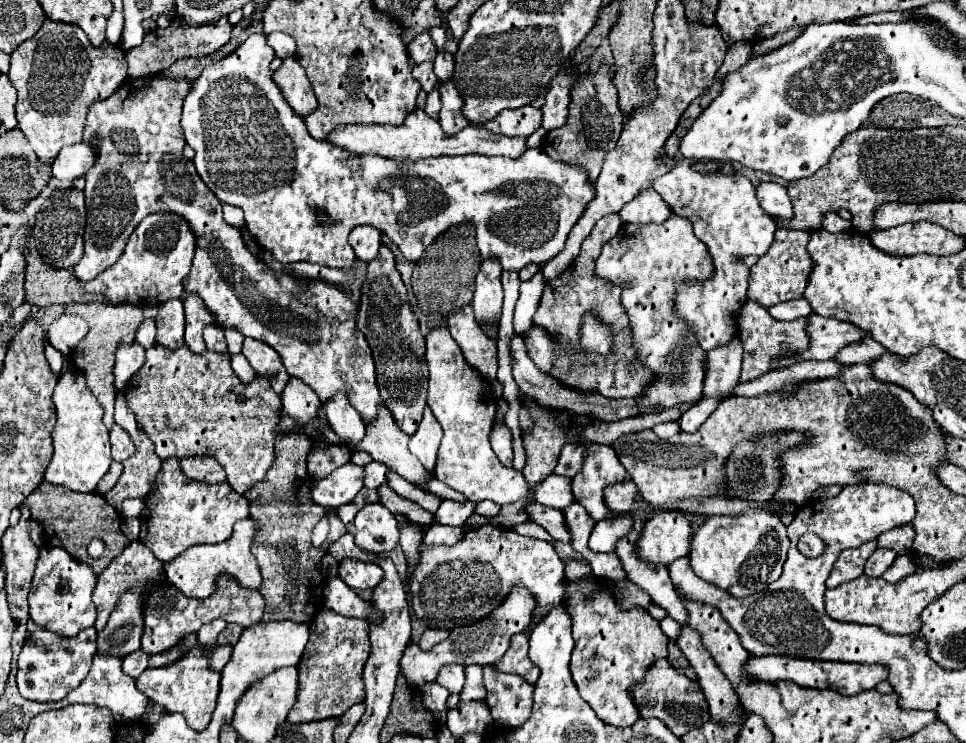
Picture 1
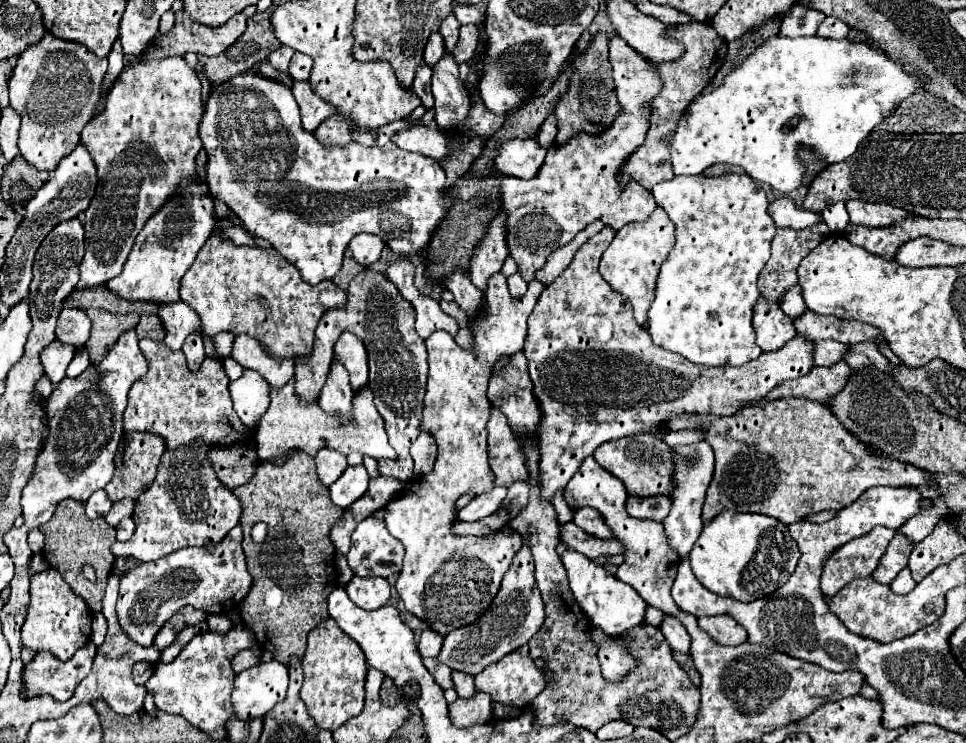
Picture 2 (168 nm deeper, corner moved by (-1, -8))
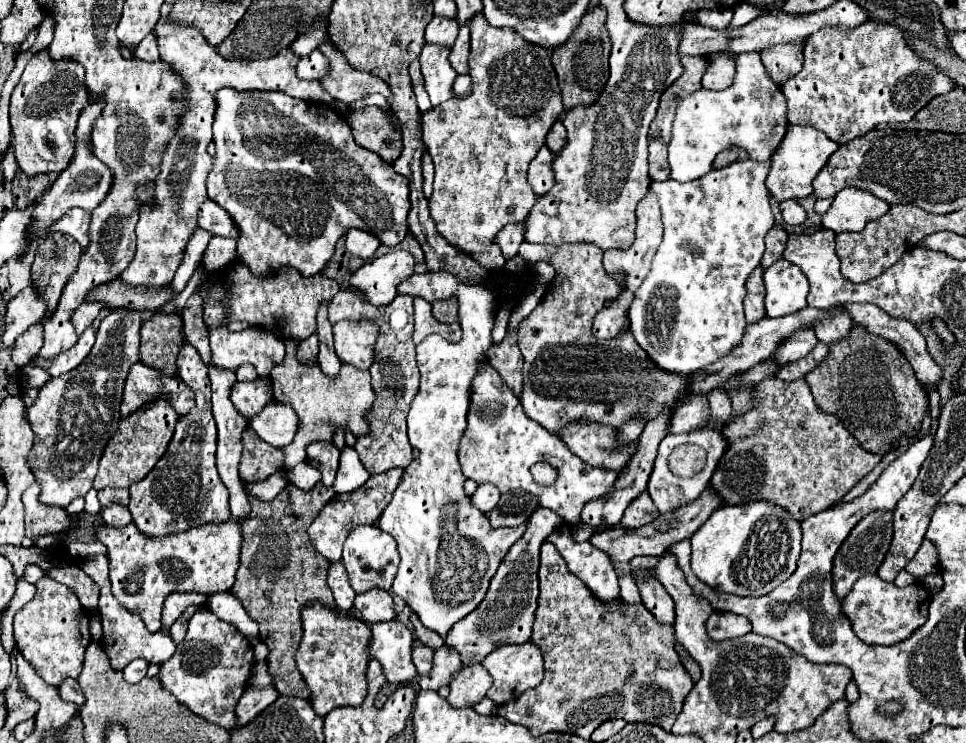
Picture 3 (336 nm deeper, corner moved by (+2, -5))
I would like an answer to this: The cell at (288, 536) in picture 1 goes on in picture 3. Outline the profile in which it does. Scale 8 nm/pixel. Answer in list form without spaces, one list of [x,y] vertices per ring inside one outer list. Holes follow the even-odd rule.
[[[290,484],[272,502],[250,498],[252,514],[242,522],[244,544],[232,594],[260,626],[260,638],[270,648],[270,676],[274,676],[274,686],[282,696],[286,694],[310,700],[310,688],[306,688],[296,666],[296,652],[302,640],[302,608],[316,598],[328,608],[336,608],[326,584],[330,562],[324,556],[318,556],[308,540],[308,526],[334,494],[334,488],[326,488],[324,484],[318,484],[310,492],[300,492]]]

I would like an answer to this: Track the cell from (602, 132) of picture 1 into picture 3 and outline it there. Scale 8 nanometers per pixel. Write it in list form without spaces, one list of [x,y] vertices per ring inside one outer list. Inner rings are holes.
[[[600,4],[588,10],[578,28],[572,32],[570,40],[552,52],[552,64],[558,74],[558,84],[562,88],[562,100],[566,110],[578,104],[592,104],[602,92],[608,80],[608,56],[610,56],[610,36],[606,32],[606,8]]]

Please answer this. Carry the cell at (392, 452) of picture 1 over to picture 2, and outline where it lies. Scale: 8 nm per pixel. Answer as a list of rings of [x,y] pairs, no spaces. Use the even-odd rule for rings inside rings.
[[[291,379],[285,387],[271,393],[271,403],[257,427],[257,455],[261,461],[271,461],[281,465],[289,449],[301,449],[307,455],[315,457],[319,449],[327,447],[343,455],[349,455],[351,451],[359,451],[361,455],[369,455],[377,461],[397,459],[397,453],[387,443],[385,423],[373,403],[373,393],[369,387],[365,387],[353,397],[353,413],[355,413],[355,419],[343,421],[321,411],[317,403],[301,405],[293,391],[293,379]]]

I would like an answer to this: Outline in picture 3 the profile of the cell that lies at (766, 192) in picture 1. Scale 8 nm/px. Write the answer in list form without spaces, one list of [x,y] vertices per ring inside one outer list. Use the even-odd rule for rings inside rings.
[[[784,200],[780,204],[780,210],[782,210],[784,222],[790,226],[802,226],[806,220],[806,210],[796,200]]]

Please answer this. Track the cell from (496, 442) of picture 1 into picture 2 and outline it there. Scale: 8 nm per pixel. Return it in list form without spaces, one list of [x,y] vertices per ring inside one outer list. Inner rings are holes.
[[[495,487],[487,495],[475,497],[467,507],[463,507],[457,513],[457,519],[459,521],[479,521],[479,519],[493,515],[493,511],[497,511],[501,501],[505,499],[505,491],[507,491],[507,487]]]

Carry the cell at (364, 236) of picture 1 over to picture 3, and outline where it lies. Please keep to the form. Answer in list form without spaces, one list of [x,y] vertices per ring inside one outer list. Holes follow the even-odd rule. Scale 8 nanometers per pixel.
[[[354,228],[354,230],[350,230],[346,234],[346,248],[348,248],[348,252],[358,256],[358,258],[362,258],[362,260],[368,260],[376,252],[378,246],[380,246],[380,242],[376,240],[376,236],[366,232],[366,230],[356,230]]]

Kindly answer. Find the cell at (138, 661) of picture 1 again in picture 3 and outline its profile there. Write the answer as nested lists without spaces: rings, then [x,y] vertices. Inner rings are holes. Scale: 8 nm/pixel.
[[[134,660],[122,672],[124,672],[124,678],[130,684],[138,684],[146,676],[146,670],[148,670],[148,662],[146,660]]]

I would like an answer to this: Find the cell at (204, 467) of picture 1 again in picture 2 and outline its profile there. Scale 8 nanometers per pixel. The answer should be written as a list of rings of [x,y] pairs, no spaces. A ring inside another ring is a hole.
[[[245,445],[213,447],[209,451],[209,459],[213,463],[217,479],[231,491],[239,485],[245,485],[259,463],[255,449]]]

